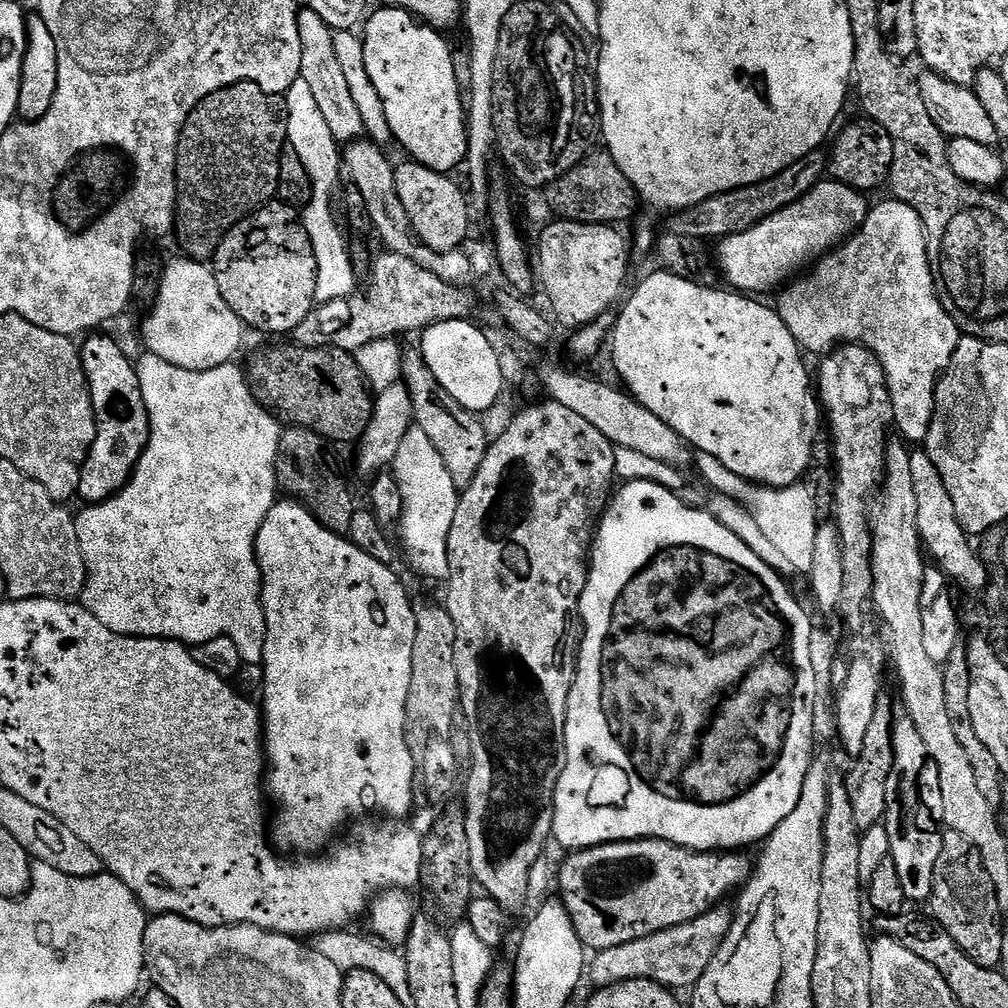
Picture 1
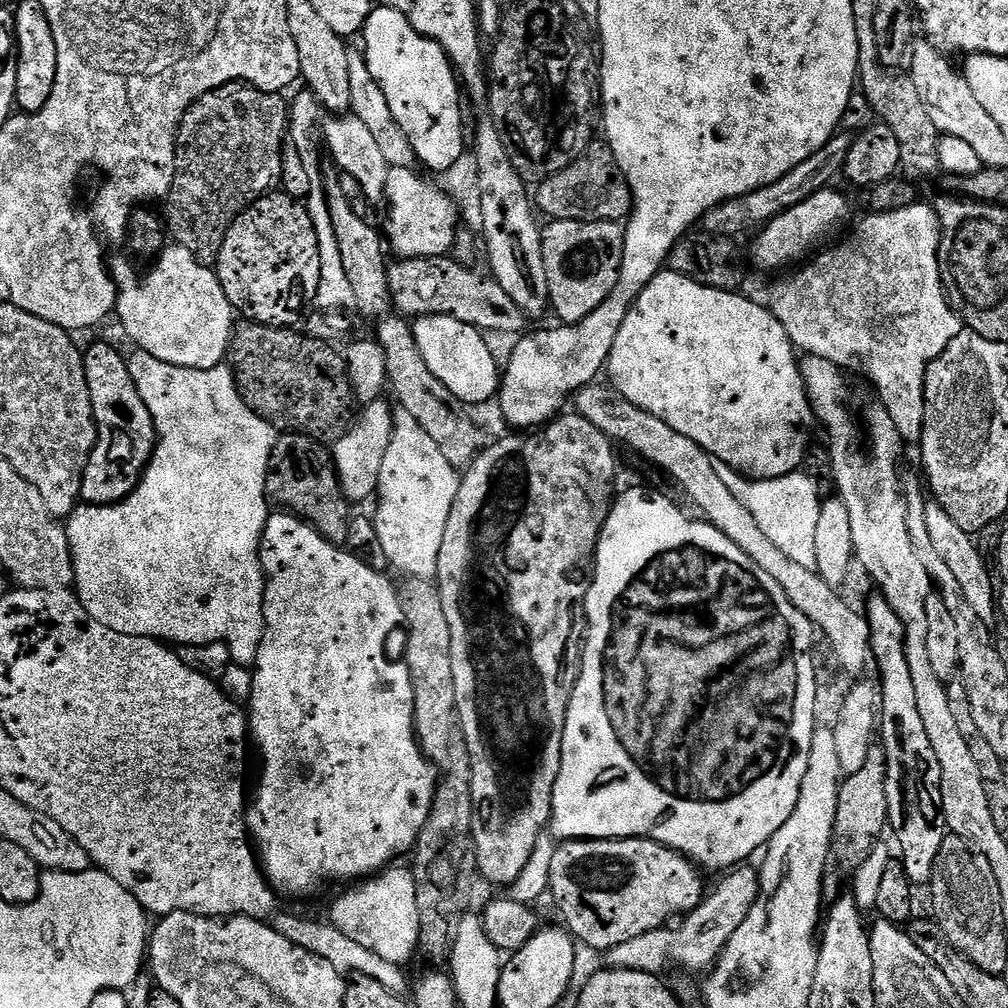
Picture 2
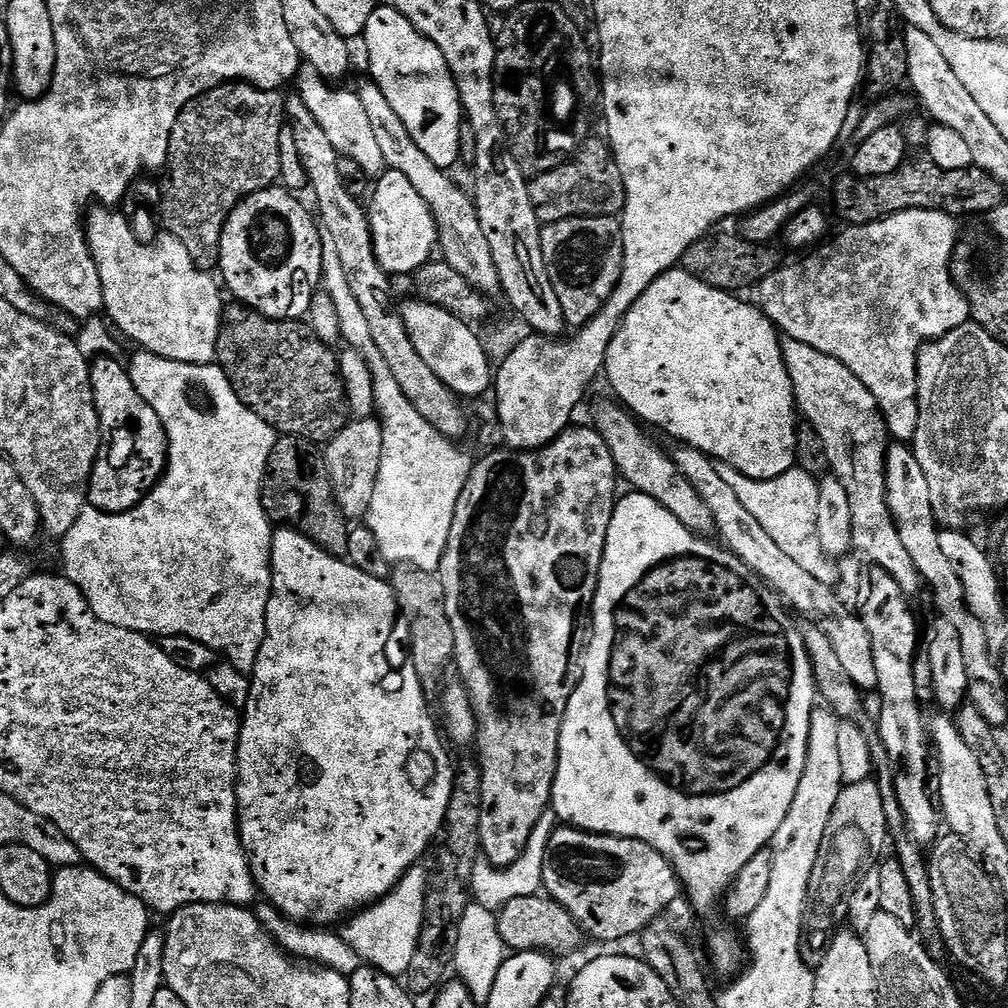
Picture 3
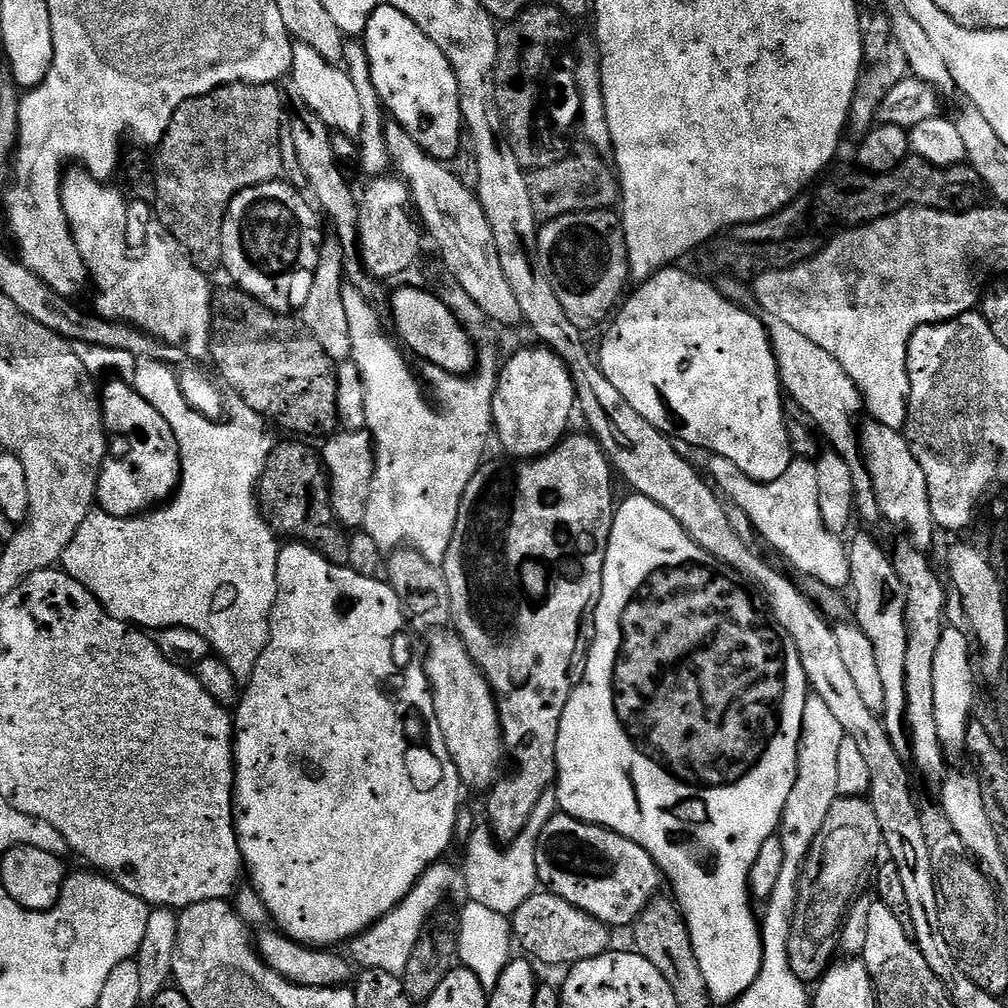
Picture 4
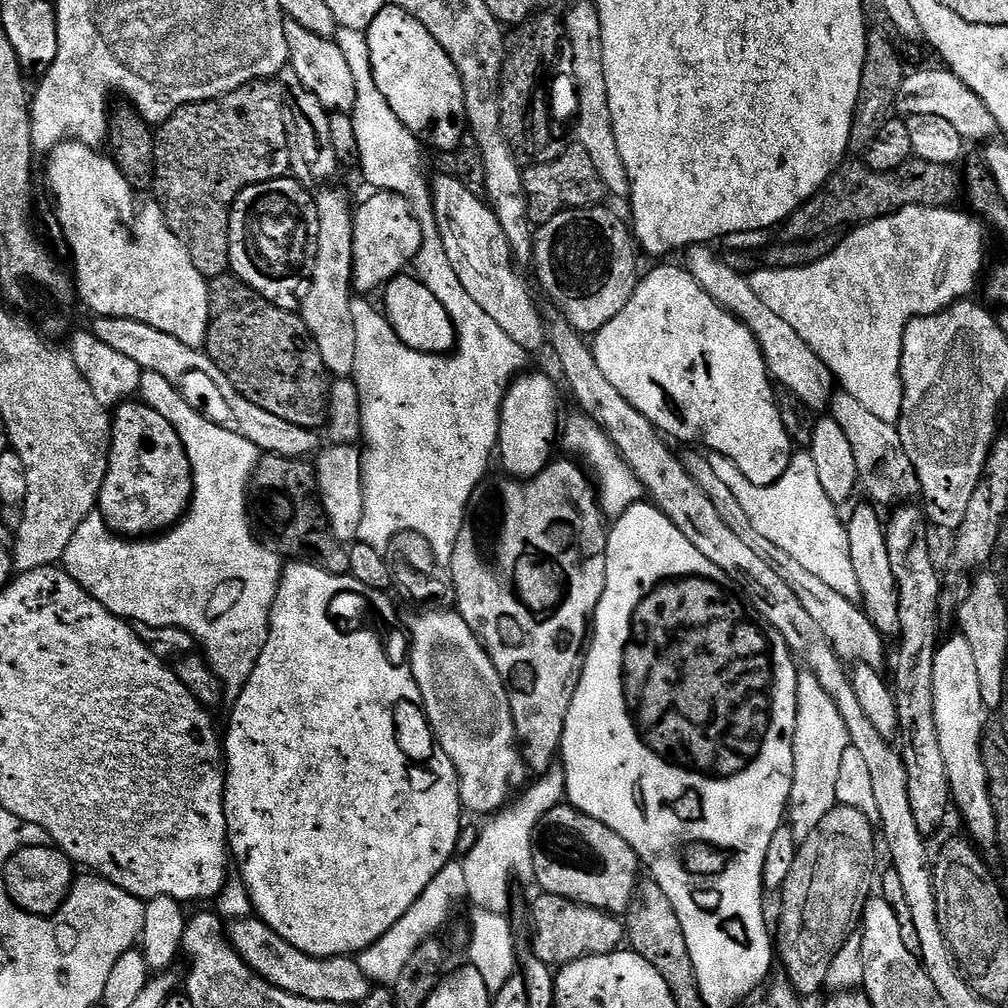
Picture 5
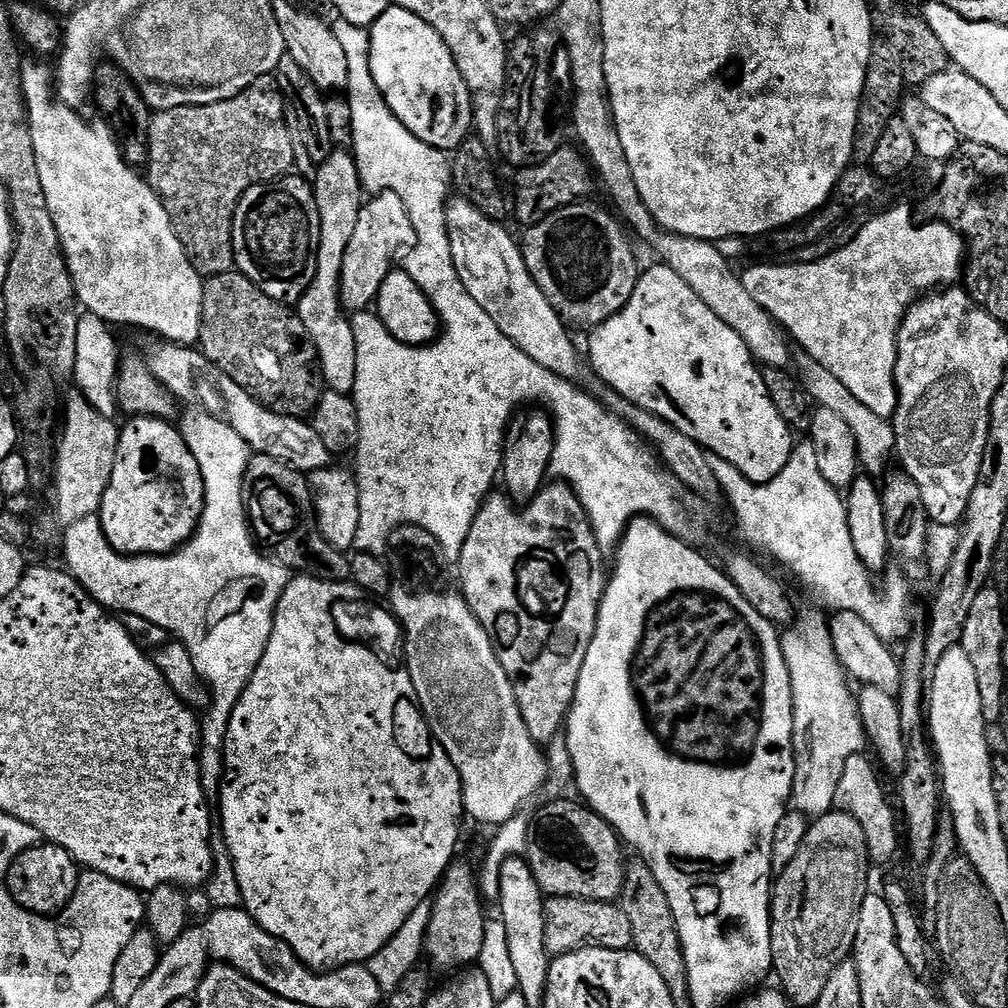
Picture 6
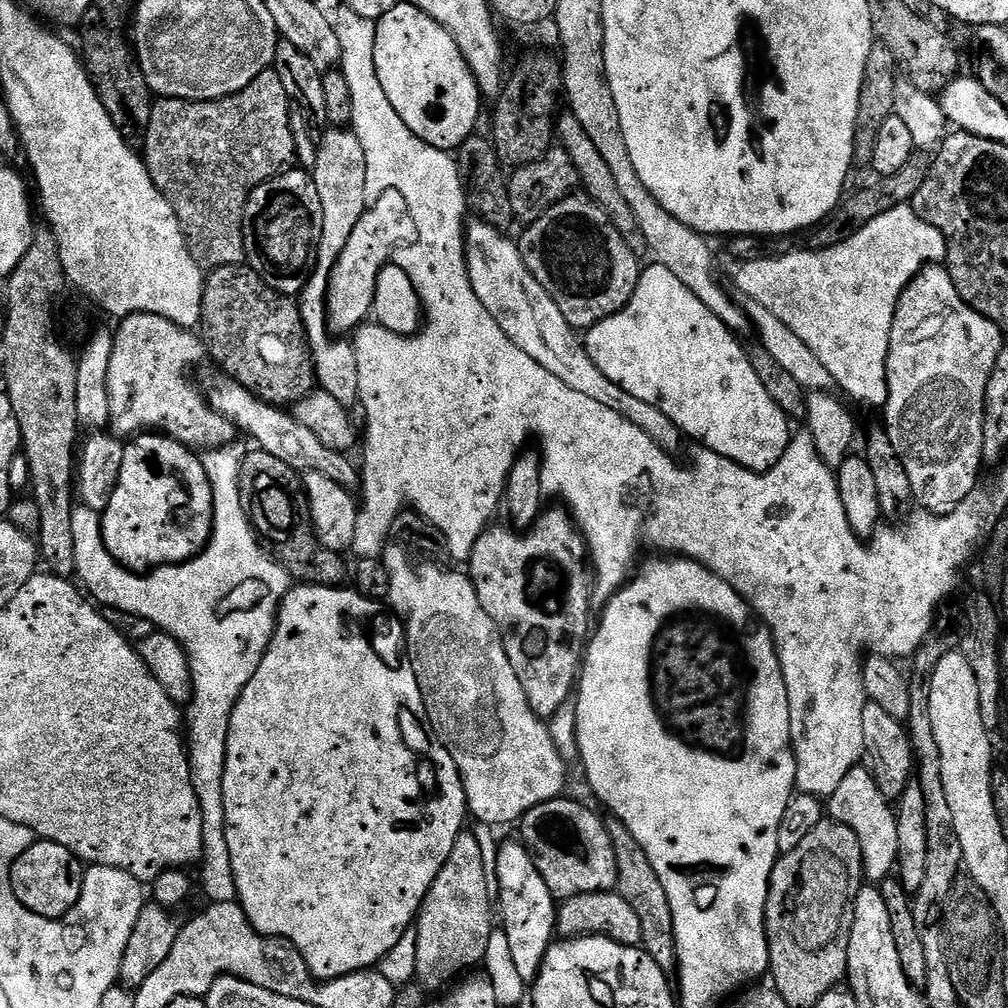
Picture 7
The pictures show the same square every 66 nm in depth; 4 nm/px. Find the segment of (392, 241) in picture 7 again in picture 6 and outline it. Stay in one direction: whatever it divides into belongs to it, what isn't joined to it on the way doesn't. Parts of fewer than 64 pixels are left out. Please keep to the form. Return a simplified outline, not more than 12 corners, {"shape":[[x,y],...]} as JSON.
{"shape":[[402,198],[361,207],[342,262],[340,302],[375,305],[392,259],[416,244]]}

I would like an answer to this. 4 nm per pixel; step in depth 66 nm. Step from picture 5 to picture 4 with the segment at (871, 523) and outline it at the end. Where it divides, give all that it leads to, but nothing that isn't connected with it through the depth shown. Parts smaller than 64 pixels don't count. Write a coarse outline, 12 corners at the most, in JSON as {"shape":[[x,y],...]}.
{"shape":[[860,532],[847,545],[855,623],[874,646],[882,719],[910,748],[906,598],[891,555]]}

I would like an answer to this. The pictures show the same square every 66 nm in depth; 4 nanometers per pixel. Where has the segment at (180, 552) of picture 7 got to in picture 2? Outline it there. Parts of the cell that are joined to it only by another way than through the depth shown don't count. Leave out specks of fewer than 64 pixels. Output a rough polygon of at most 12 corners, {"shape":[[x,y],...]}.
{"shape":[[114,345],[83,357],[96,419],[85,505],[139,486],[156,427]]}

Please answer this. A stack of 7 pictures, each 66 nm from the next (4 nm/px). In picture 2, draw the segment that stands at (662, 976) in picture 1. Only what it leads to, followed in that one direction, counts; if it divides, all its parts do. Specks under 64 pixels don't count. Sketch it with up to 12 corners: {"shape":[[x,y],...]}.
{"shape":[[737,866],[681,928],[665,926],[609,948],[614,968],[688,974],[711,969],[760,893]]}

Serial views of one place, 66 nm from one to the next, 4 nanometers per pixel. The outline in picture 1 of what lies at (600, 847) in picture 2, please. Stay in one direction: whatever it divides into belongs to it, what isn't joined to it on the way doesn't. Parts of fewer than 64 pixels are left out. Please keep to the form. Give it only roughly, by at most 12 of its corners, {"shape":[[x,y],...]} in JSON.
{"shape":[[668,840],[573,851],[559,899],[593,953],[743,889],[740,850]]}

